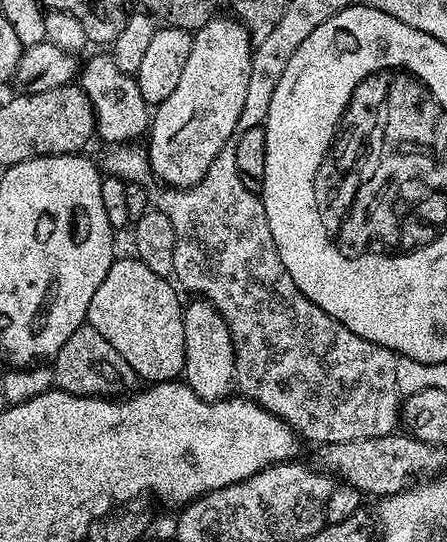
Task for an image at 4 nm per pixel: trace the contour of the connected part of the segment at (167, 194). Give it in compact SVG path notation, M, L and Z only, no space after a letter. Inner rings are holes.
M229 143L218 151L218 159L210 163L210 171L196 185L188 189L173 189L164 187L152 189L150 201L155 208L162 210L174 223L174 281L185 294L199 295L203 300L209 301L213 307L226 319L230 327L230 335L234 343L234 355L236 356L236 389L249 401L256 401L266 411L278 415L297 433L305 442L316 441L317 446L329 445L330 443L350 443L358 439L374 439L387 433L393 432L400 421L400 407L402 394L398 387L398 357L392 350L382 347L378 343L370 343L370 339L362 339L362 335L354 335L350 327L338 323L322 307L318 307L290 279L290 271L286 271L286 263L282 263L282 255L278 255L278 247L274 247L274 235L270 235L270 223L266 223L266 211L263 200L257 194L252 193L242 183L242 175L238 175L238 162L234 155L235 144Z

